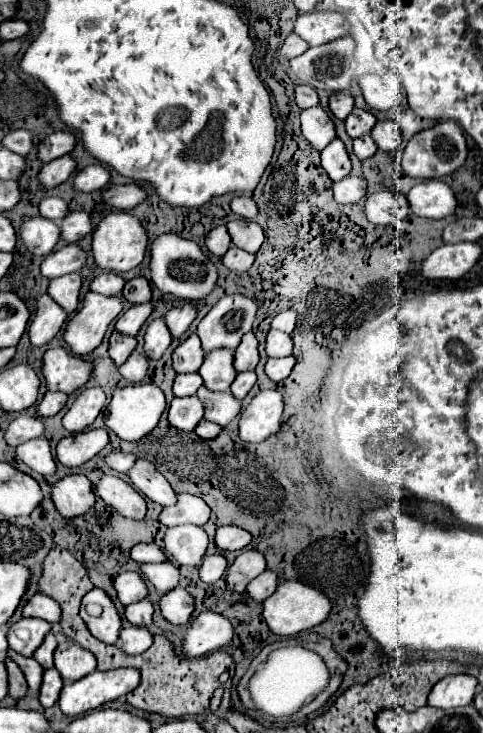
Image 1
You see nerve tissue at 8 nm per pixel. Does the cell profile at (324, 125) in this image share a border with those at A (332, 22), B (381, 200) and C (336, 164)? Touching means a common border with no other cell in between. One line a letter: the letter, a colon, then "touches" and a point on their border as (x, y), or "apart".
A: apart
B: apart
C: touches (328, 144)

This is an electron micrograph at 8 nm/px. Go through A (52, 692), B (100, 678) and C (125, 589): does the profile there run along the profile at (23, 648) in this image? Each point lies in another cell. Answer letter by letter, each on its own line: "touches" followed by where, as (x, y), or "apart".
A: apart
B: apart
C: apart

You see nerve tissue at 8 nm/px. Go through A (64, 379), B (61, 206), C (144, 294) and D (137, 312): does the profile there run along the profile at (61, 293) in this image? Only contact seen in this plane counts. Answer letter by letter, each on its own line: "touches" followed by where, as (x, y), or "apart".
A: apart
B: apart
C: apart
D: apart

